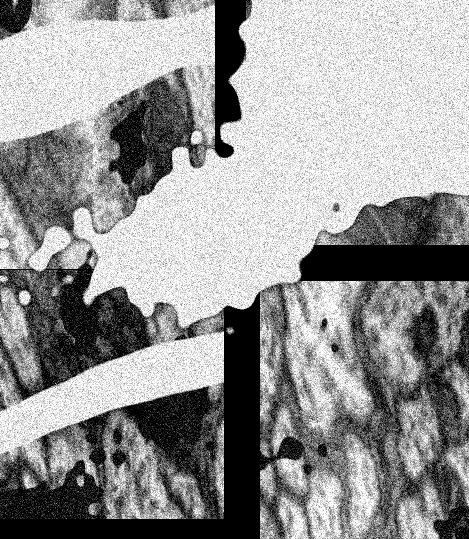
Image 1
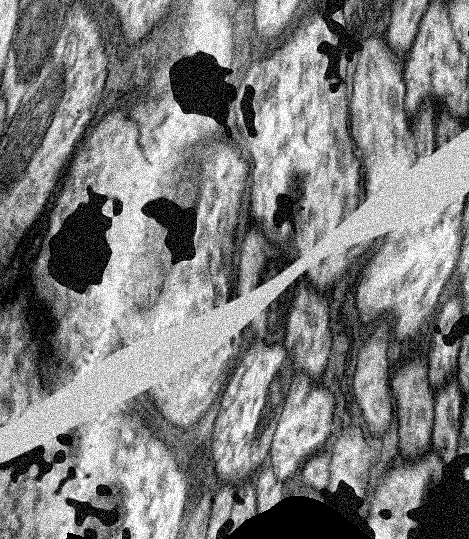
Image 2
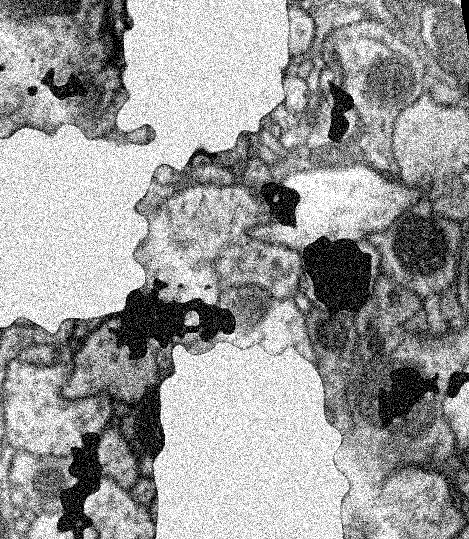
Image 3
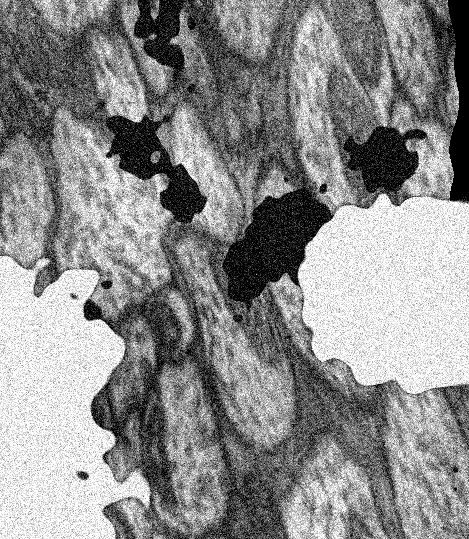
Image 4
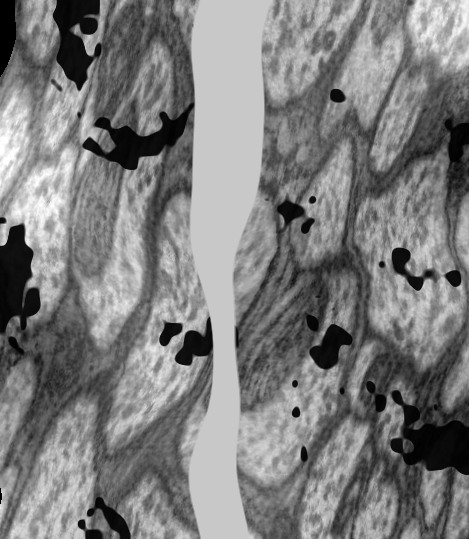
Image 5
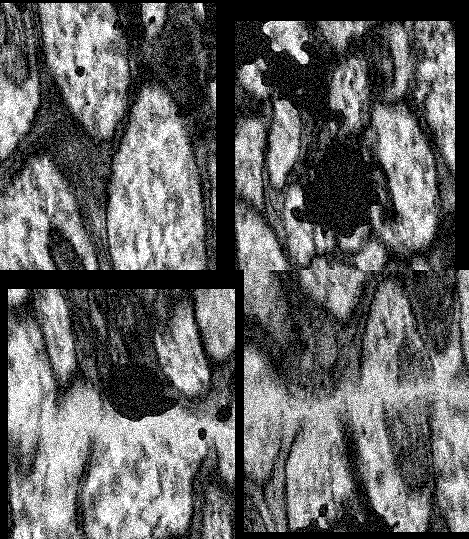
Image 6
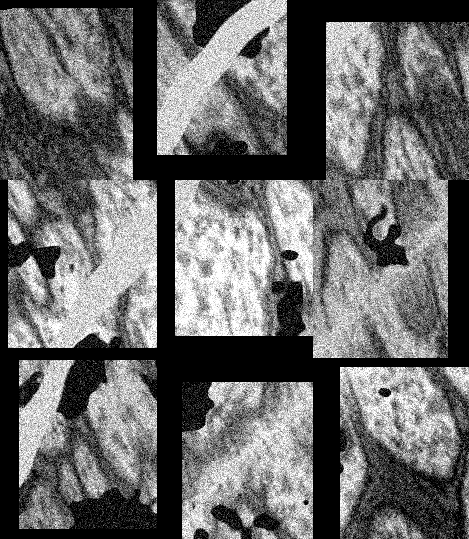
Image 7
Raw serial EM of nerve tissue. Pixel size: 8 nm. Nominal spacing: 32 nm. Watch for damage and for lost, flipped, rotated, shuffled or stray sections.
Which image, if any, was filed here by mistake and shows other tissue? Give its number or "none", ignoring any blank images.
3

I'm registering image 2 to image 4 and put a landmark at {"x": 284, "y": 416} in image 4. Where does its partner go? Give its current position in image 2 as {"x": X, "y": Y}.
{"x": 165, "y": 404}

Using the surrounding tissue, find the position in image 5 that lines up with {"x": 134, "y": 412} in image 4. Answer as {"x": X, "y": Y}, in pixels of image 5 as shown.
{"x": 380, "y": 456}

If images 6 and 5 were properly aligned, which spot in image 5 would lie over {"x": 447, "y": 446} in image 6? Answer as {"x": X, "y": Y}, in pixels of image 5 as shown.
{"x": 54, "y": 228}

